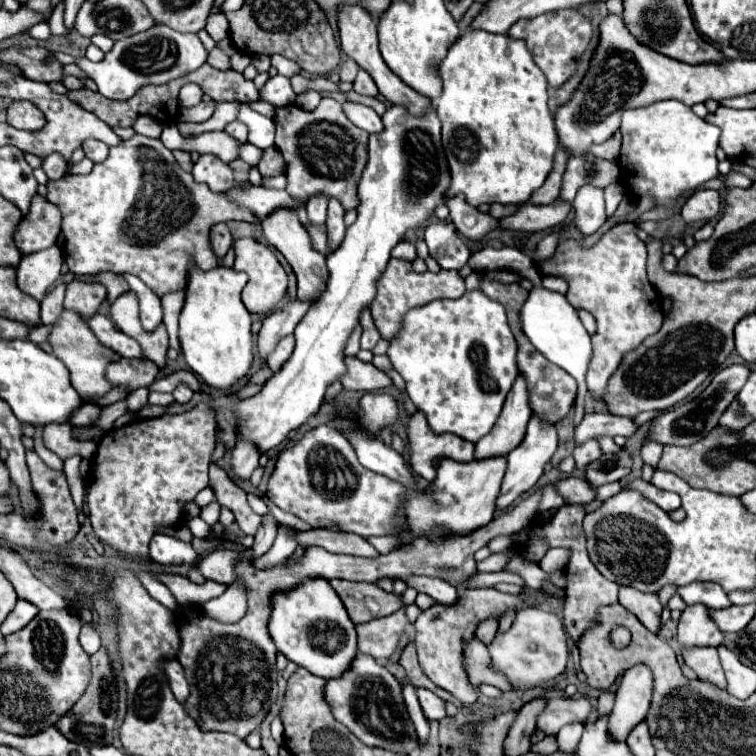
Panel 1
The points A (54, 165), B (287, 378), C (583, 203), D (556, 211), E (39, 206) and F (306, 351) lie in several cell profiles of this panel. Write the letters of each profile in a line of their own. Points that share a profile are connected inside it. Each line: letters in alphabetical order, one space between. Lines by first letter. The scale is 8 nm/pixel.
A
B F
C
D
E

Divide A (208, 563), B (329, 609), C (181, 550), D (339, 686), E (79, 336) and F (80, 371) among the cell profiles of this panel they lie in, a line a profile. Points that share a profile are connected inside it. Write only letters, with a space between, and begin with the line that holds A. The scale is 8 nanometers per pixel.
A
B
C
D
E F

